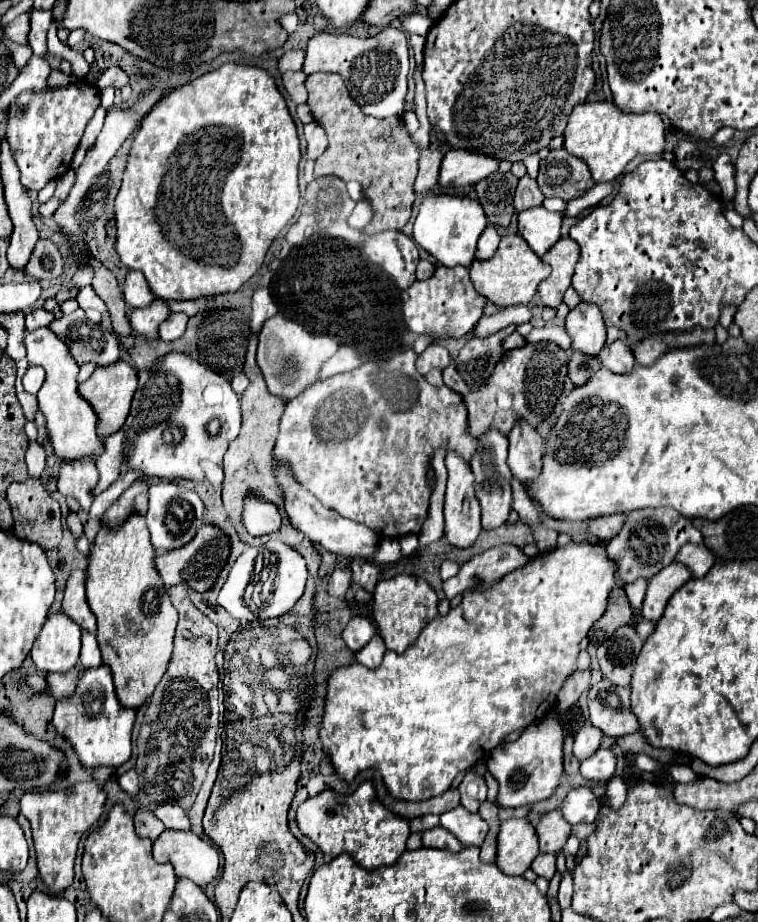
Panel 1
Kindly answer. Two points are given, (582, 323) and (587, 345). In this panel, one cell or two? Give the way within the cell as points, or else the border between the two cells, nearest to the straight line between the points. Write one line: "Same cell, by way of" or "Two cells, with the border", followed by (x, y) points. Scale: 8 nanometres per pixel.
Same cell, by way of (588, 333)

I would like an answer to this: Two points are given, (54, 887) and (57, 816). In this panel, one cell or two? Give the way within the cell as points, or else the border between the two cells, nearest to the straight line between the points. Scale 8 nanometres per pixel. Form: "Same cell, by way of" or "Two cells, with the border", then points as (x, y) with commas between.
Same cell, by way of (55, 887), (61, 875), (61, 834)

